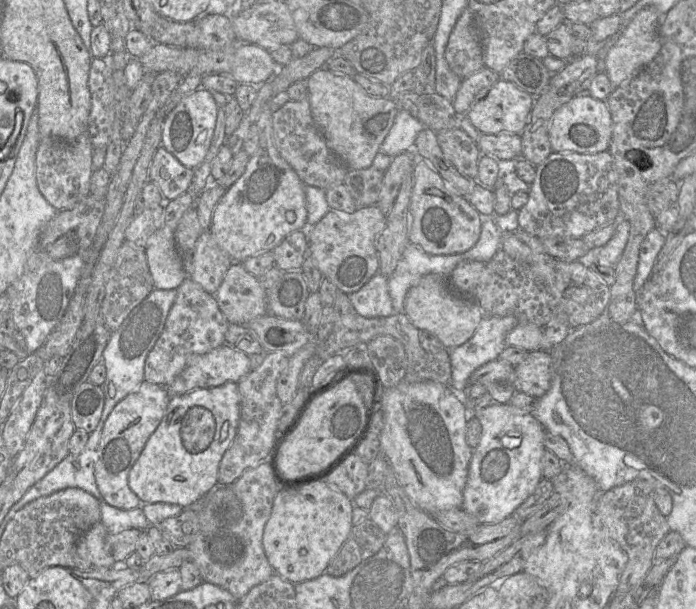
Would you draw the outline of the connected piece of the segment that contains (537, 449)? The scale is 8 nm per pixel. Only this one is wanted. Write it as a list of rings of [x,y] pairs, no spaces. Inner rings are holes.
[[[495,403],[473,411],[471,415],[480,421],[482,434],[469,463],[461,508],[474,516],[480,524],[496,524],[511,516],[542,480],[541,458],[545,451],[545,429],[531,413],[526,413],[509,403]]]

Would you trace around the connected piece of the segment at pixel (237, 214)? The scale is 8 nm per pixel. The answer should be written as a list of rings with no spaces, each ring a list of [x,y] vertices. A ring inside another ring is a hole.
[[[266,108],[256,126],[259,145],[250,156],[243,175],[226,191],[213,214],[209,228],[217,245],[234,262],[273,251],[282,240],[298,230],[306,230],[308,212],[304,186],[295,170],[280,156],[275,143],[272,124],[273,112]]]

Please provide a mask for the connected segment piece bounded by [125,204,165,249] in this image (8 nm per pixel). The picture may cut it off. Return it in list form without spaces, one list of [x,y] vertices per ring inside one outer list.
[[[159,204],[136,212],[126,229],[126,241],[145,249],[148,239],[164,226],[164,211],[165,208]]]

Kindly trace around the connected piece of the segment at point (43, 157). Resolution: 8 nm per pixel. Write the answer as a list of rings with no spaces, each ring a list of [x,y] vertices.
[[[88,132],[73,141],[42,138],[36,152],[37,186],[46,201],[56,210],[69,210],[90,195],[92,146]]]

